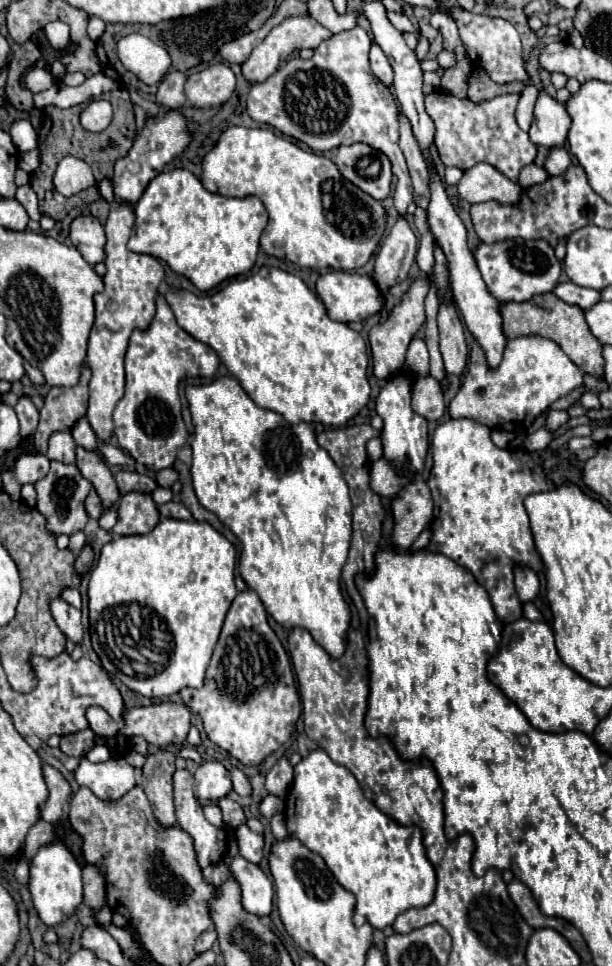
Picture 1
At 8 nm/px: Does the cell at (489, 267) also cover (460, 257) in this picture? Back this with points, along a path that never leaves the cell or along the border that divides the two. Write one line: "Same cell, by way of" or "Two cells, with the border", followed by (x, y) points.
Two cells, with the border (473, 252), (476, 265), (482, 274), (482, 279), (486, 282), (490, 293), (501, 304)

